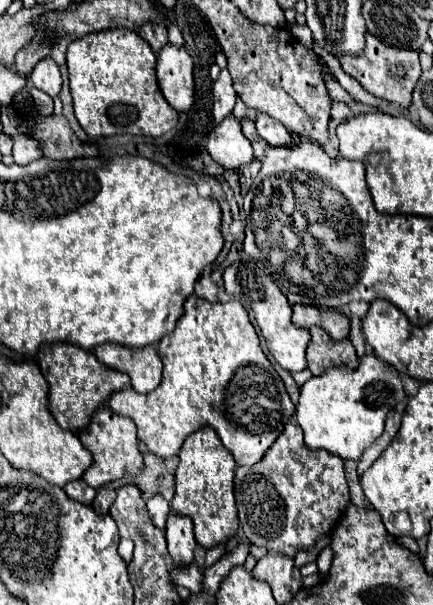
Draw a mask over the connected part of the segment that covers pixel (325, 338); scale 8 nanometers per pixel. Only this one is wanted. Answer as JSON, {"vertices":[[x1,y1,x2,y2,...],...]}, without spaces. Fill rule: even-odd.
{"vertices":[[312,326,310,334,312,334,312,342,308,344,306,360,308,360,308,370,314,376,320,376,328,368,334,368,334,366,358,368,356,350,350,340,336,342,318,326]]}

